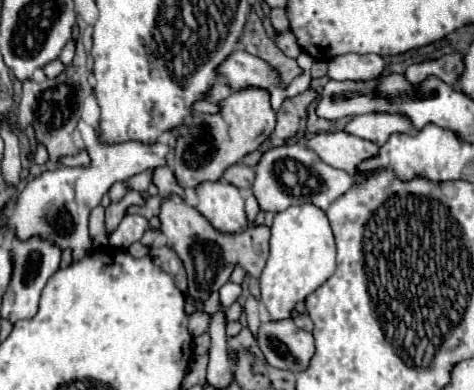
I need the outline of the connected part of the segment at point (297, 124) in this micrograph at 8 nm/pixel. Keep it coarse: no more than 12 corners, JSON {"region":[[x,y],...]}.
{"region":[[307,90],[285,98],[271,138],[243,162],[255,166],[263,152],[301,142],[307,106],[317,94]]}

